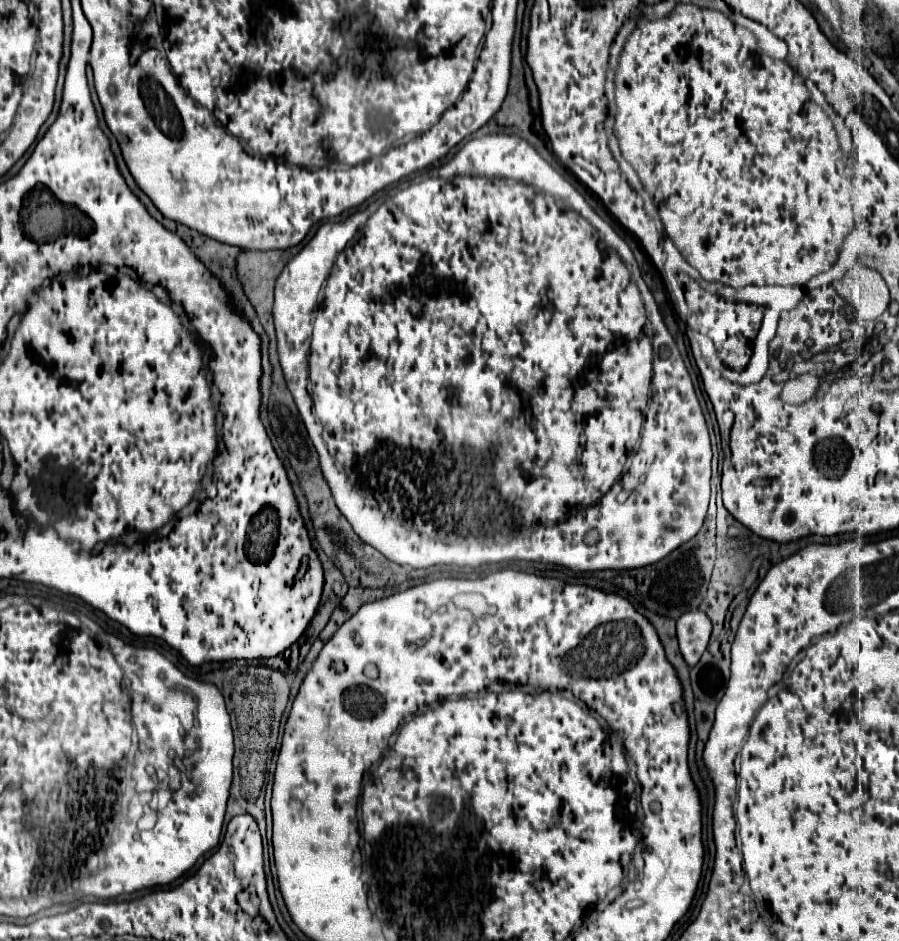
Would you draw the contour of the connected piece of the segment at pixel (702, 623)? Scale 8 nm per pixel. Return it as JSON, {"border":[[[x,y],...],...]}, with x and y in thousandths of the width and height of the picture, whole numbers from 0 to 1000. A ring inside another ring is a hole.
{"border":[[[765,649],[752,660],[756,694],[765,709],[772,709],[788,688],[792,662],[781,649]]]}

